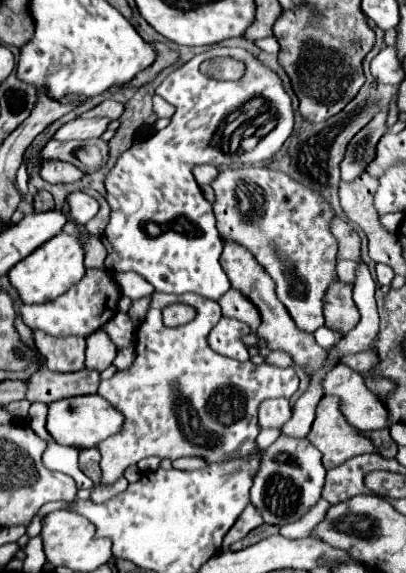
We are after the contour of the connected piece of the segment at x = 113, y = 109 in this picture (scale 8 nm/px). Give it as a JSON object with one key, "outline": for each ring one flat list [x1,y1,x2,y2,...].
{"outline":[[105,100,105,102,101,102,99,106,95,106,93,110,81,114,81,118,107,116,107,118,111,118,111,120,117,120,117,118,121,118,121,114,123,114,123,104,119,104,119,102,115,102,115,100]]}

